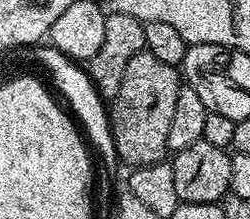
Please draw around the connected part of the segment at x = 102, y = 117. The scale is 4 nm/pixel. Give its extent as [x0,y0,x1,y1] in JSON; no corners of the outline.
[32,45,119,195]

